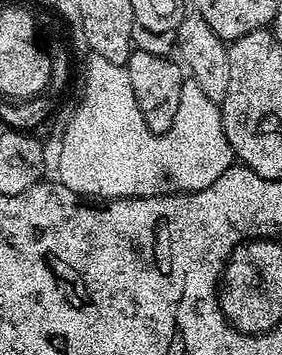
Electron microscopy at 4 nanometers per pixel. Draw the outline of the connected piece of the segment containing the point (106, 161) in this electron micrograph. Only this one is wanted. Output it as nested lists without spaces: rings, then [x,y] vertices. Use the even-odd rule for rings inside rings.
[[[91,54],[88,59],[87,75],[83,78],[83,95],[80,96],[79,103],[76,104],[75,111],[72,112],[71,119],[68,120],[67,127],[63,130],[63,139],[59,142],[59,174],[57,174],[57,180],[65,188],[82,194],[84,199],[87,200],[155,198],[159,194],[190,194],[193,190],[209,188],[209,184],[213,184],[213,180],[217,180],[217,176],[224,174],[236,161],[233,148],[229,144],[229,136],[225,136],[223,111],[220,103],[209,100],[209,96],[205,96],[205,91],[201,88],[201,84],[197,84],[193,80],[184,81],[181,88],[181,104],[177,104],[177,116],[173,116],[173,124],[164,134],[153,134],[141,116],[141,108],[137,104],[137,96],[133,96],[133,84],[129,80],[129,72],[126,66],[118,66],[113,64],[113,60],[105,60],[105,56],[97,56],[96,54]]]

